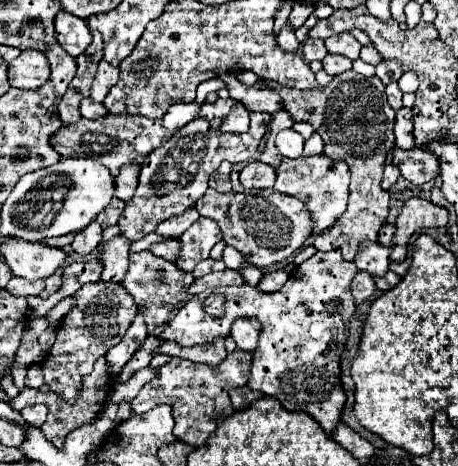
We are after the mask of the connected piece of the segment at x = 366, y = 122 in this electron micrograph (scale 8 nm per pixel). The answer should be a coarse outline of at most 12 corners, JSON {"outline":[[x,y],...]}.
{"outline":[[355,70],[281,96],[325,154],[349,164],[349,206],[321,252],[353,260],[387,222],[381,188],[395,112],[377,76]]}

